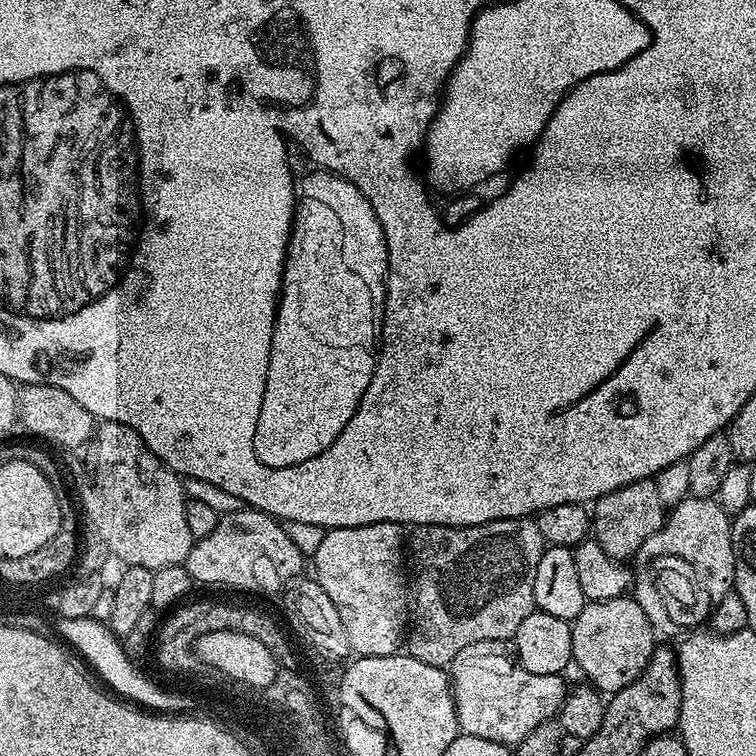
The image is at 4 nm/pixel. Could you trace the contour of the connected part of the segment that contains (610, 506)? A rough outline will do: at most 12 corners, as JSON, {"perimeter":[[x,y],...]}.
{"perimeter":[[655,479],[591,505],[591,535],[628,562],[664,525]]}

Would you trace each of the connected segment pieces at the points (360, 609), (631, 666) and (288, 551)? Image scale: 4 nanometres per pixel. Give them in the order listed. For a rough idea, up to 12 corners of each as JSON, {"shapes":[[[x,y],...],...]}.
{"shapes":[[[327,529],[314,578],[357,657],[406,640],[406,532]],[[628,594],[585,603],[572,659],[604,694],[630,686],[658,646]],[[257,508],[193,543],[197,585],[283,593],[306,557]]]}

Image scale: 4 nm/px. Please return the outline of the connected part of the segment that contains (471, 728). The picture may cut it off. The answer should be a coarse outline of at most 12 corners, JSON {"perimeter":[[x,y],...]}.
{"perimeter":[[507,640],[454,654],[460,732],[519,746],[559,713],[563,675]]}

